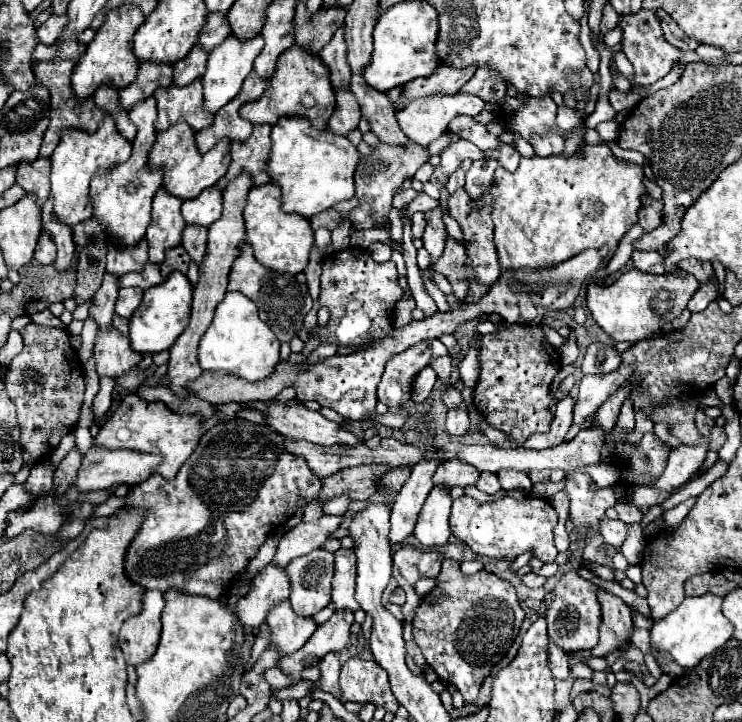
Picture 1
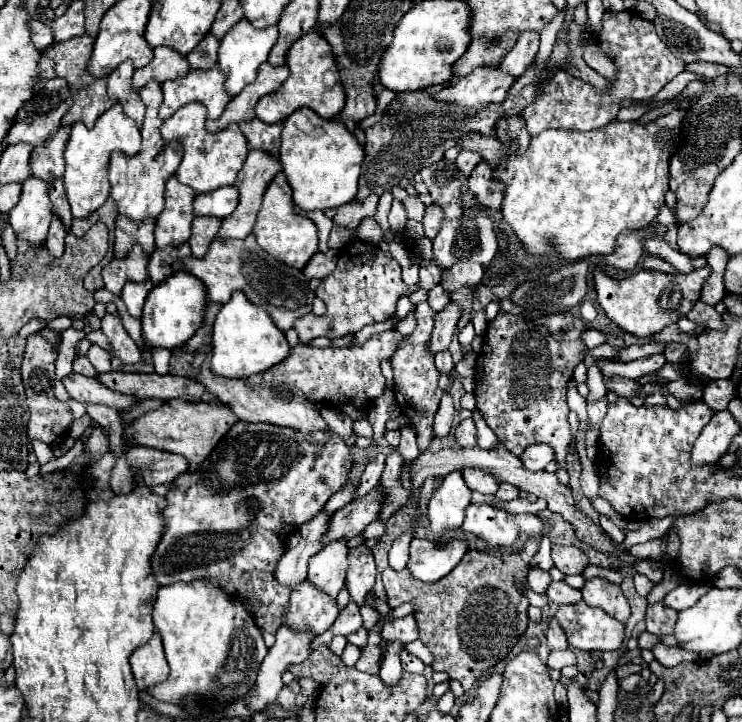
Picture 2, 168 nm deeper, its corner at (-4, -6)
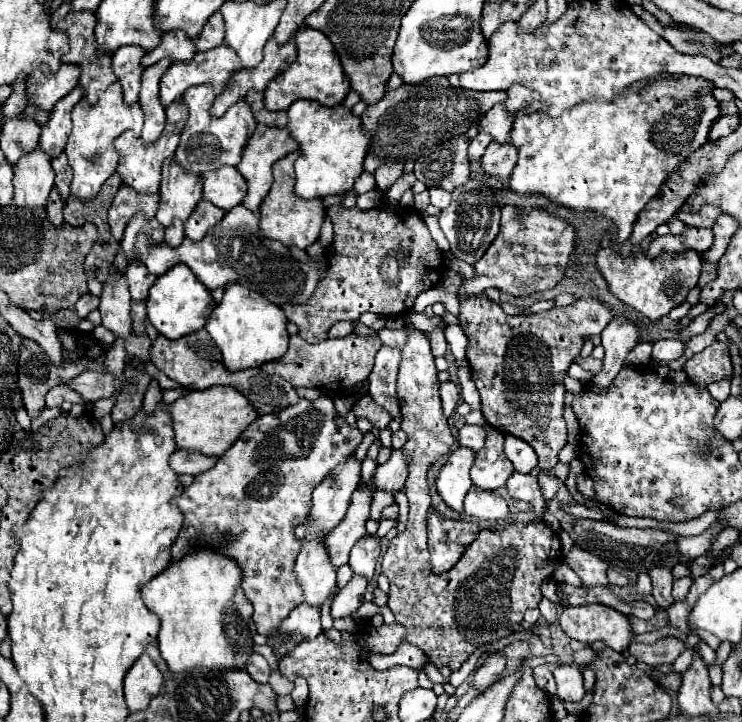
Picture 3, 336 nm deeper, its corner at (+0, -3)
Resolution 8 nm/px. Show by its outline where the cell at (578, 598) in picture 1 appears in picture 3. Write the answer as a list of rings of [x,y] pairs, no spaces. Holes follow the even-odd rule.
[[[604,604],[568,606],[562,610],[560,626],[574,640],[580,640],[584,644],[600,640],[618,652],[624,652],[634,636],[630,620],[618,610]]]

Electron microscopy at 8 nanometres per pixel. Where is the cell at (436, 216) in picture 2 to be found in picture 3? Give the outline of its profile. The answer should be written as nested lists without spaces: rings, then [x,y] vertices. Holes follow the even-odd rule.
[[[430,188],[428,192],[430,192],[430,200],[432,200],[434,206],[446,208],[450,204],[450,192],[446,192],[442,188]]]

